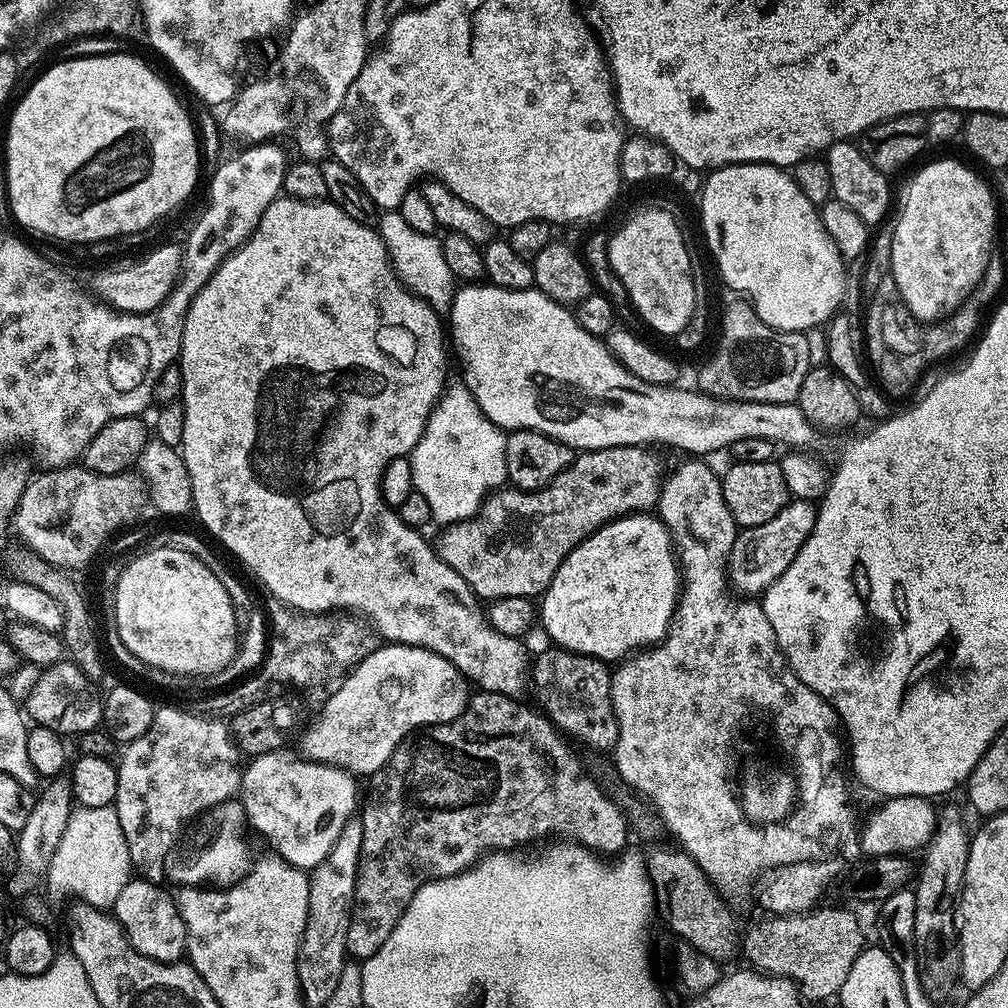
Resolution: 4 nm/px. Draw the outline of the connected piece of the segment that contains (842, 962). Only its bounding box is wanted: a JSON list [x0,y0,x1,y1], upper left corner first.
[742,908,866,1001]

